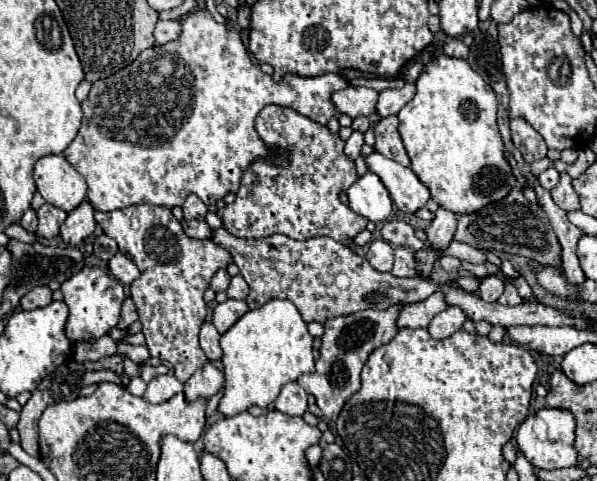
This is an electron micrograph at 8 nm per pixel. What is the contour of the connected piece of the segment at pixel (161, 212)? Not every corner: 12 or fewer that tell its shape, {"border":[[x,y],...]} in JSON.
{"border":[[168,207],[94,217],[140,269],[130,285],[150,357],[188,381],[202,295],[232,263]]}

